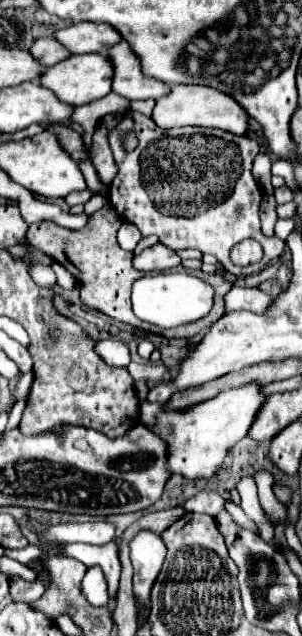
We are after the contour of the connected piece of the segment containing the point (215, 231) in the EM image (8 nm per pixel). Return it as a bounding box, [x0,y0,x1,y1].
[109,111,283,275]

